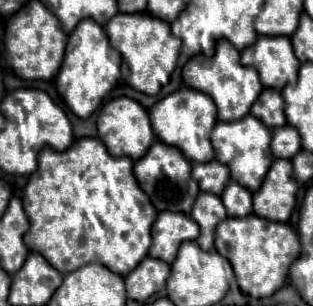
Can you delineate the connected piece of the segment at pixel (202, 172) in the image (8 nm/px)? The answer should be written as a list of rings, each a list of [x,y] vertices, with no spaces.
[[[211,160],[211,162],[195,162],[193,164],[193,178],[199,182],[199,188],[209,194],[221,194],[225,184],[229,182],[229,168],[225,164]]]

